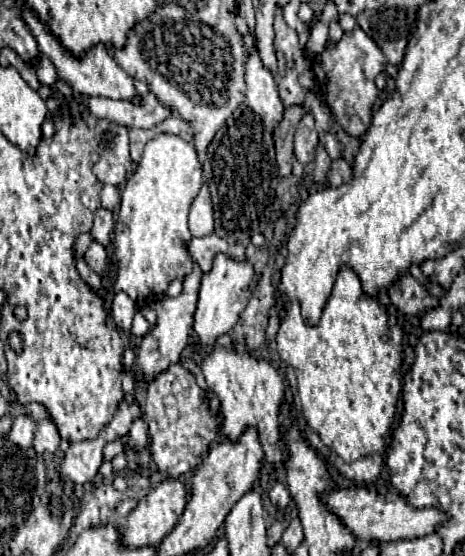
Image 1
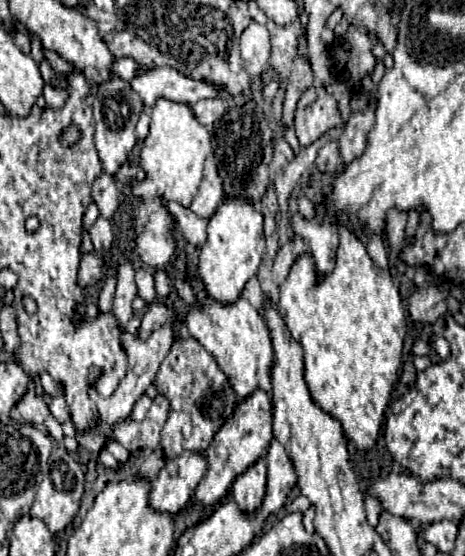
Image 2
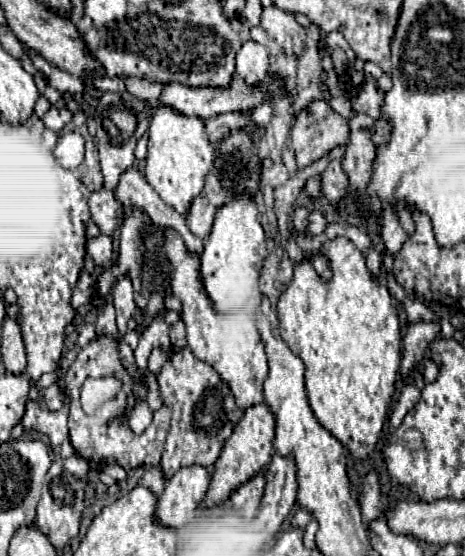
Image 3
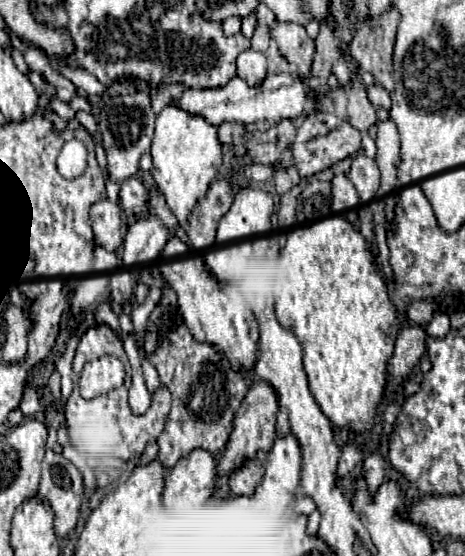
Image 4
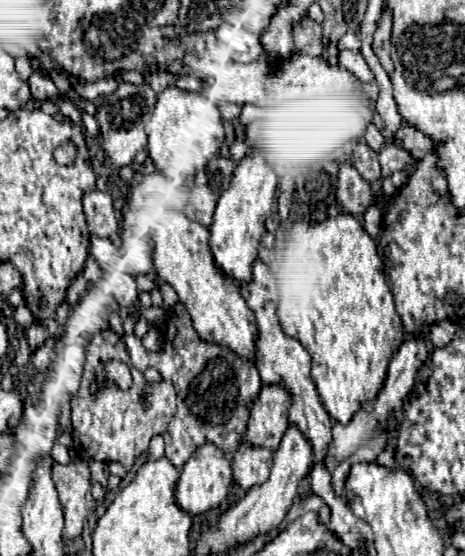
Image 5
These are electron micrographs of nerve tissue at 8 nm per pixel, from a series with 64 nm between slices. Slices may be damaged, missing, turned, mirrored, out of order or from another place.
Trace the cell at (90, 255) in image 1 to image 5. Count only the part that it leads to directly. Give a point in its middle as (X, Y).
(103, 250)

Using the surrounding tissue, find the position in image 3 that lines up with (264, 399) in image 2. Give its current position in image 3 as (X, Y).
(262, 419)

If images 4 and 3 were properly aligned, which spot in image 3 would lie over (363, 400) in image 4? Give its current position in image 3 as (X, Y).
(366, 411)

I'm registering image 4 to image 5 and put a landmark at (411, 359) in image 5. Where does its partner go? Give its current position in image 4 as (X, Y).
(406, 355)

